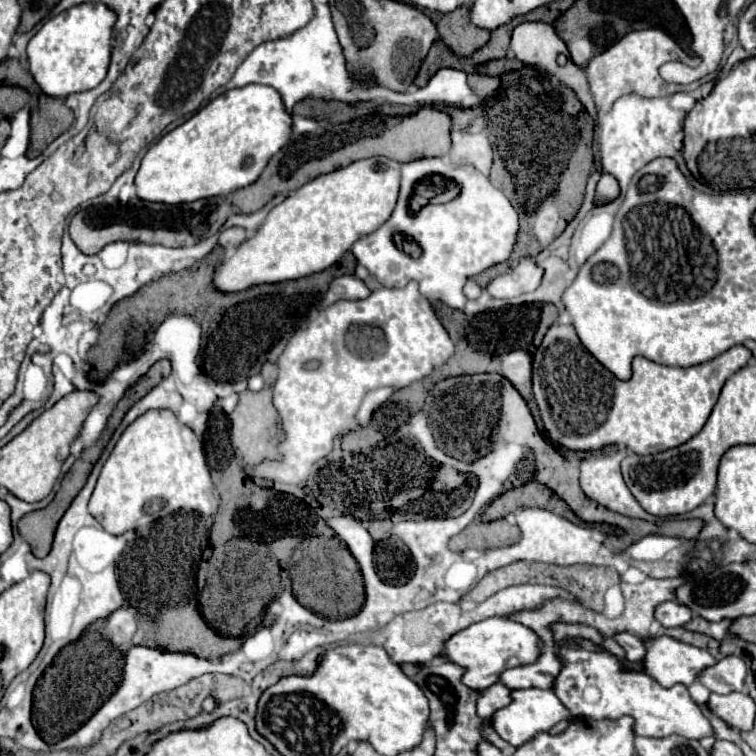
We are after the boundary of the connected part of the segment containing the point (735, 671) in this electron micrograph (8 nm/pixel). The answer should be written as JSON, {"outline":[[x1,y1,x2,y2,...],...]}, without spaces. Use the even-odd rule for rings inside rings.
{"outline":[[729,655,719,659,715,665,703,669,697,677,699,683,703,683,713,693,731,693,741,691,745,681,745,661]]}

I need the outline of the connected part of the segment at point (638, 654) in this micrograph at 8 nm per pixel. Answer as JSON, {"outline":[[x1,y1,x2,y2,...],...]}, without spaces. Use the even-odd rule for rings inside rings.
{"outline":[[627,631,615,633,613,637,615,637,615,641,625,649,627,661,631,661,631,663,641,663,641,661,643,661,643,657,645,657,645,647,643,647,643,643,641,643,639,637,635,637,633,633,627,633]]}

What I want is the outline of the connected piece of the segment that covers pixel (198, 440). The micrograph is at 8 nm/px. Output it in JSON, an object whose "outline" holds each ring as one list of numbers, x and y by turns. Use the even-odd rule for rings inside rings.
{"outline":[[151,409,137,417,119,437,109,459,105,461,97,487,89,501,89,513,113,535,121,535,139,525,147,525,177,509,189,509,213,515,219,507,219,497,211,479,204,451,204,435,195,434,167,409]]}

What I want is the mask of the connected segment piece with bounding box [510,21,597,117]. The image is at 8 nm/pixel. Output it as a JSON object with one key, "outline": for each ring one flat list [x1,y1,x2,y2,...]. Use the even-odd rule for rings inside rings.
{"outline":[[521,23,513,29,511,42,510,42,510,54,512,57,517,57,519,61,523,61,525,65,539,65,543,67,547,73,555,75,561,83,569,85,579,101,585,105,585,109,589,111,591,117,597,117,597,109,595,109,595,103,593,103,593,97,591,97,591,91,589,91,589,83,587,83,587,75,583,71,583,67,575,65,567,53,567,45,563,43,563,39,557,35,555,27,553,25,547,25,547,23]]}

